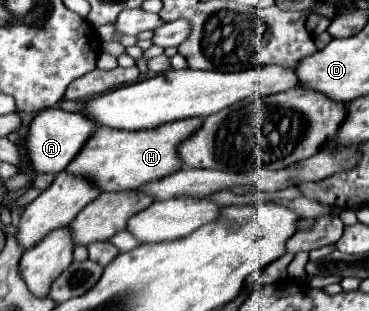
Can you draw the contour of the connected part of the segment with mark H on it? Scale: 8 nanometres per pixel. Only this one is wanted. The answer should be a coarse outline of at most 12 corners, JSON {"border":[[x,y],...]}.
{"border":[[202,117],[156,129],[98,127],[68,165],[102,191],[184,167]]}

